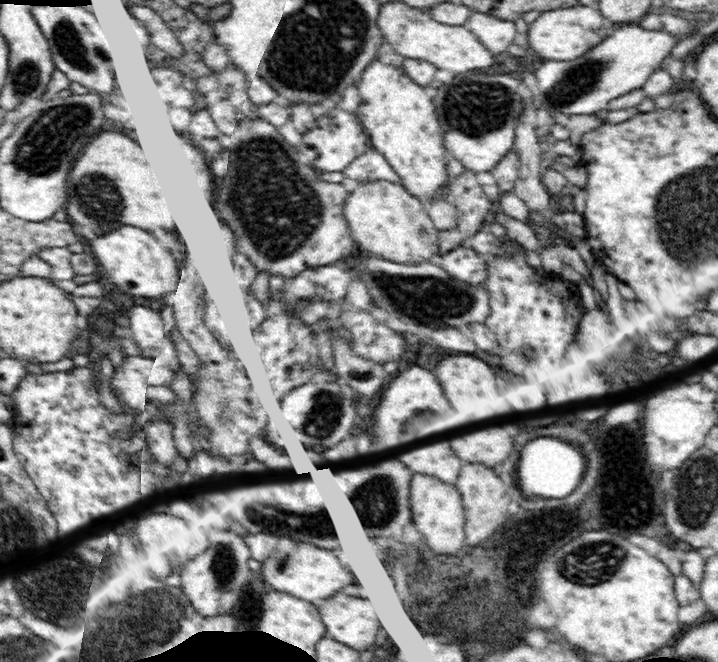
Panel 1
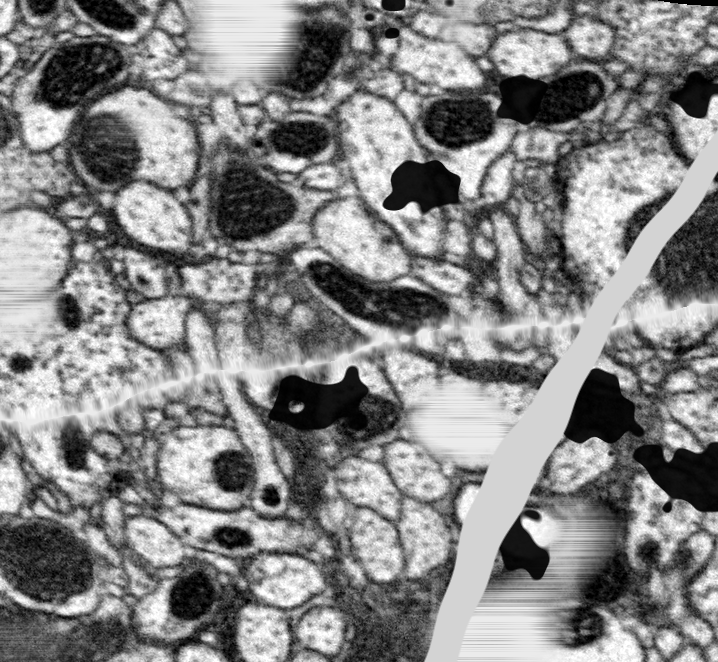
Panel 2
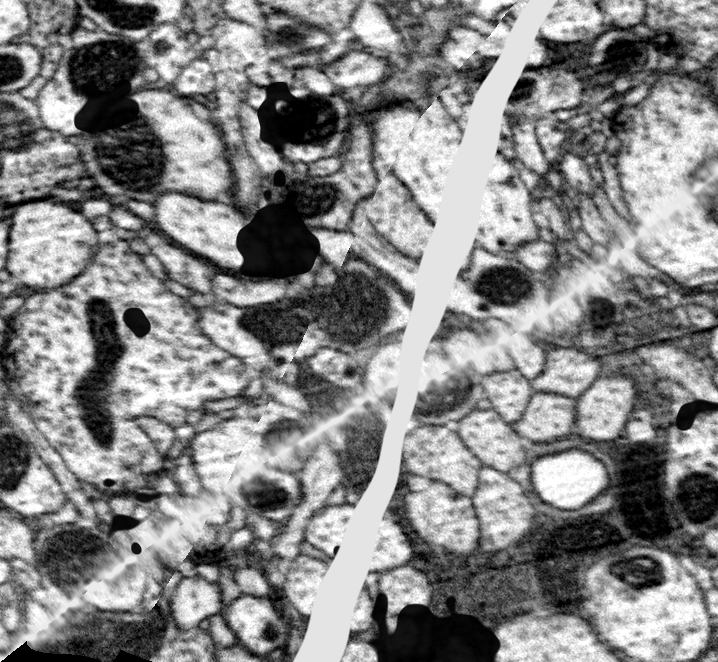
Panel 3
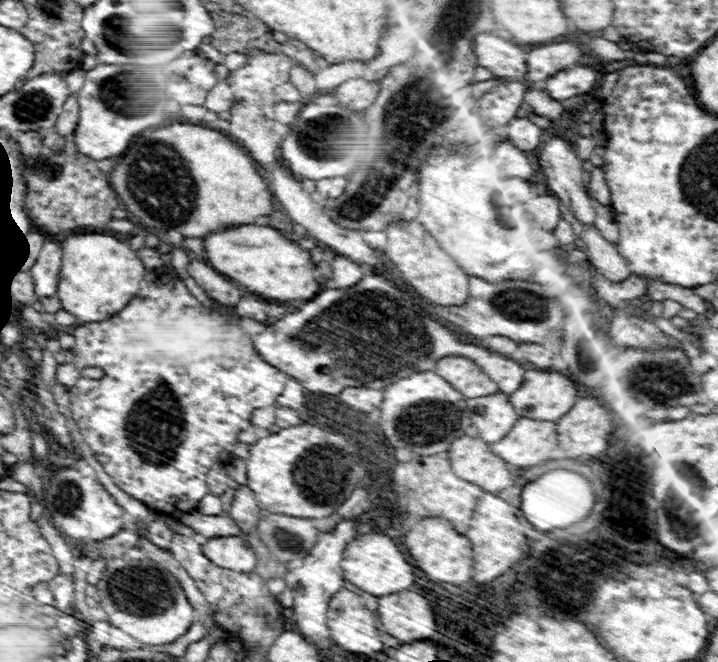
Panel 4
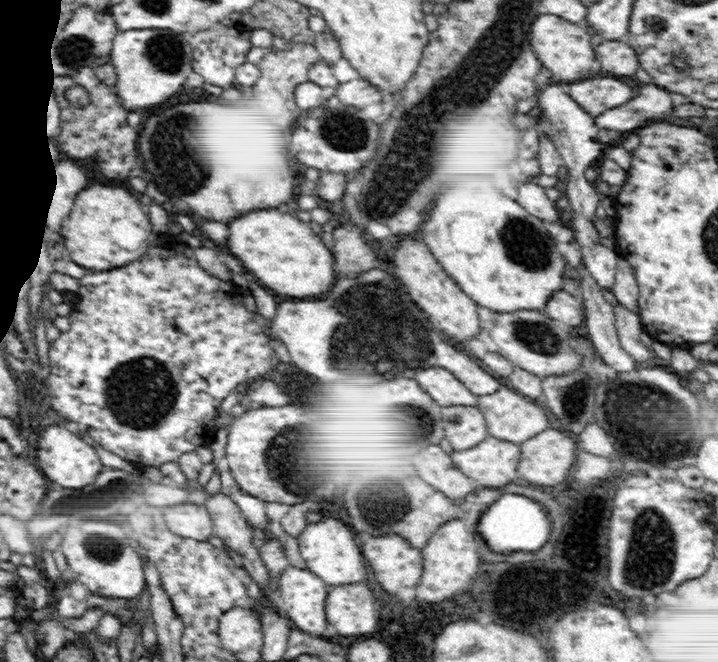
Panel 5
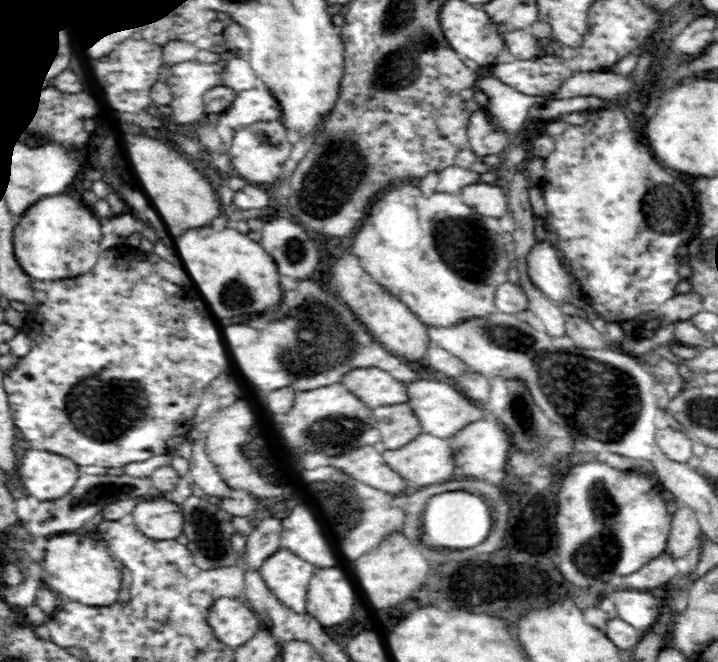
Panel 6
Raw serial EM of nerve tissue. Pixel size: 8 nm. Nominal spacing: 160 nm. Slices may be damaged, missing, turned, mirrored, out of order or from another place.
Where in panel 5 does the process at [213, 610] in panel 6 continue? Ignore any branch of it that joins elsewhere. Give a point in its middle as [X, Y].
[241, 631]

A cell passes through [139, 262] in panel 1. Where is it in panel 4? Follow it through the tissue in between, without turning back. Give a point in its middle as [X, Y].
[258, 258]

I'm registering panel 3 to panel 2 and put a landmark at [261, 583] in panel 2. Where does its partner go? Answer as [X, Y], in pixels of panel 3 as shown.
[314, 545]

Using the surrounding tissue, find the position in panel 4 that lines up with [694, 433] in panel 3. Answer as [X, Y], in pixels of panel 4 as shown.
[685, 428]

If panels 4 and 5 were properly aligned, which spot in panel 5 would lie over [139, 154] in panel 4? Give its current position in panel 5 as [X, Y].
[163, 123]

